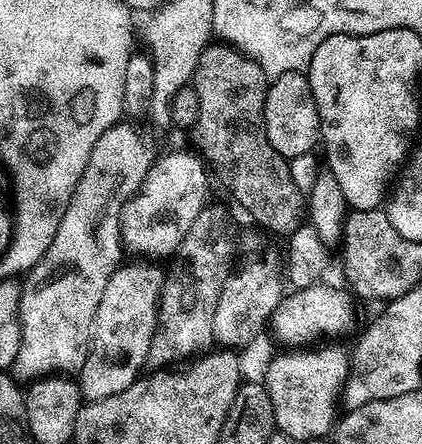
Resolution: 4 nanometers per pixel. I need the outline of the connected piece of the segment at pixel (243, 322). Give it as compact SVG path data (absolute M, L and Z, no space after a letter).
M266 250L246 259L229 273L214 310L213 339L224 348L239 348L252 343L272 319L274 310L286 294L284 262L280 253Z

